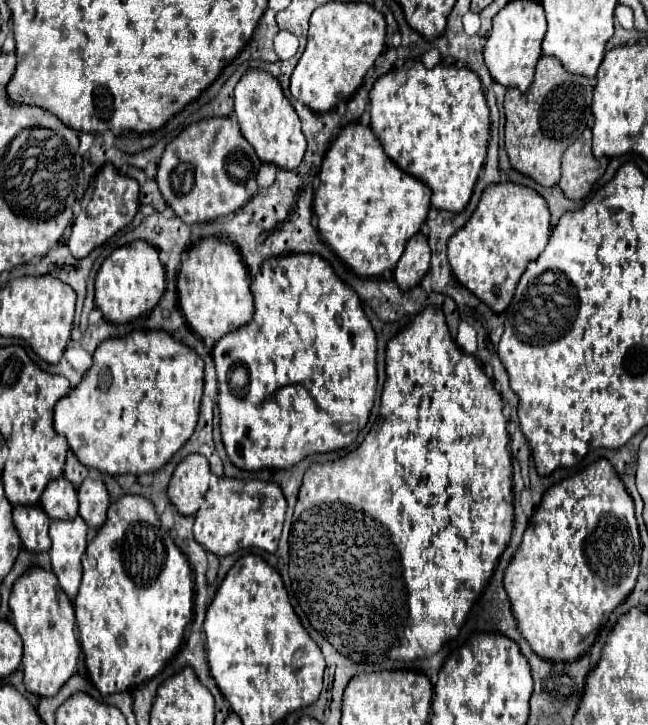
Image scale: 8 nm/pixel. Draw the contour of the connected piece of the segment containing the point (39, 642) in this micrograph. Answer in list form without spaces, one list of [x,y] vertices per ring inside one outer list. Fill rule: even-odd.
[[[44,568],[26,570],[14,584],[10,594],[12,624],[24,642],[24,686],[28,692],[52,698],[76,672],[80,654],[78,636],[74,630],[74,608],[52,572]]]

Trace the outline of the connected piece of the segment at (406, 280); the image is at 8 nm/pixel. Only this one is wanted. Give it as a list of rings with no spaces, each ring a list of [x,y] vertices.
[[[418,232],[406,244],[406,250],[394,270],[396,284],[400,286],[400,290],[406,292],[418,286],[428,270],[430,270],[430,246],[426,242],[426,236]]]

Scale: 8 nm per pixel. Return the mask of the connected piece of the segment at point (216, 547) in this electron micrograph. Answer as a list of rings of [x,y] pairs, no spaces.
[[[222,476],[210,486],[204,500],[194,522],[194,538],[204,550],[216,556],[228,556],[242,548],[276,552],[286,514],[286,498],[278,484],[258,480],[244,482]]]

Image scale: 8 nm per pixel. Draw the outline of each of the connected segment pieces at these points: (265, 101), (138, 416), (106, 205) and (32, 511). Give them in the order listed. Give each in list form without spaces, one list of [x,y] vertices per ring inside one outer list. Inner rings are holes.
[[[248,70],[234,88],[234,114],[242,136],[254,146],[262,162],[274,164],[282,170],[294,170],[304,156],[306,138],[300,128],[300,118],[294,114],[280,82],[264,70]]]
[[[132,332],[124,338],[104,340],[94,352],[94,364],[82,382],[56,404],[54,430],[68,440],[76,458],[102,474],[144,474],[160,470],[176,450],[192,436],[204,390],[204,362],[188,346],[174,340],[168,332]]]
[[[104,166],[88,186],[82,198],[80,214],[72,224],[72,236],[68,240],[72,256],[86,258],[96,246],[104,244],[110,236],[114,236],[118,230],[130,224],[136,212],[138,212],[138,182],[130,176],[118,174],[116,168],[112,166]]]
[[[16,506],[14,508],[14,526],[22,538],[22,544],[30,552],[50,550],[48,526],[50,518],[40,506]]]

